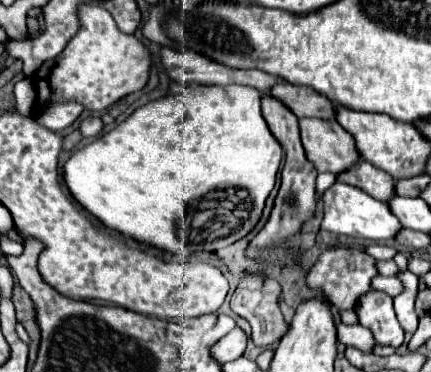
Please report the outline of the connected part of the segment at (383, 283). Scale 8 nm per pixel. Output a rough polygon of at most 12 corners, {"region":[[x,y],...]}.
{"region":[[379,276],[371,280],[371,288],[395,298],[403,286],[393,276]]}

